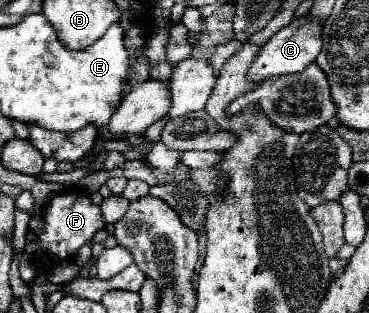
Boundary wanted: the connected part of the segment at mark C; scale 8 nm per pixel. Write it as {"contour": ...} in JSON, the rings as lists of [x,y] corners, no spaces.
{"contour":[[[308,17],[302,19],[294,19],[288,27],[280,29],[256,55],[252,67],[248,69],[248,81],[264,81],[270,77],[278,77],[278,75],[290,75],[290,73],[300,73],[304,71],[310,63],[316,61],[316,55],[320,53],[320,37],[322,27],[318,21],[310,21]]]}

